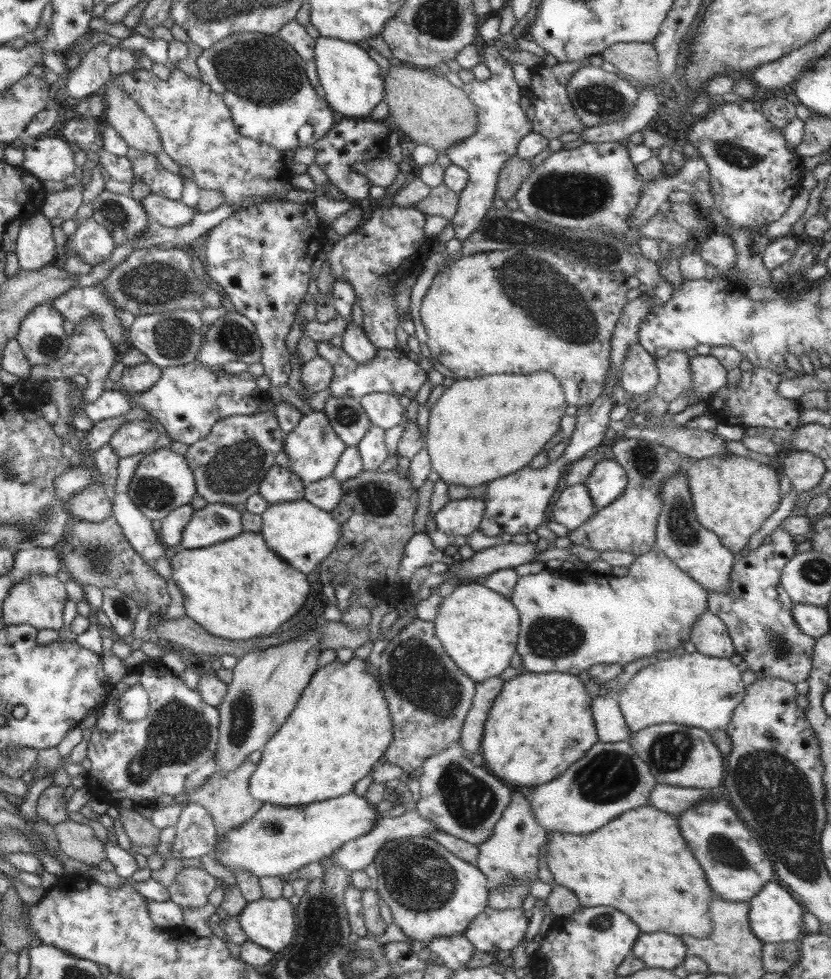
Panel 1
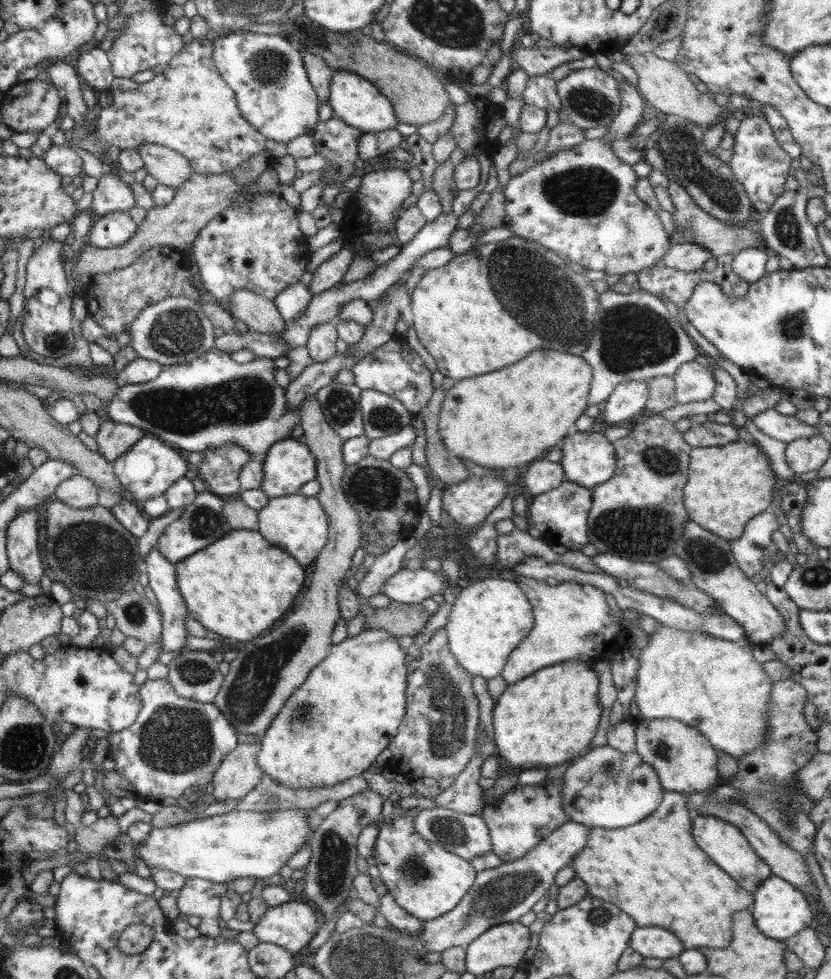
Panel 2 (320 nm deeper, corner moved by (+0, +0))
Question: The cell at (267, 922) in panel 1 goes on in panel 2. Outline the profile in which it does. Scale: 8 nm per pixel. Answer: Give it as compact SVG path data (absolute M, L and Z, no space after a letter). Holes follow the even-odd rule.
M288 901L268 907L259 922L254 922L253 933L260 943L276 944L295 954L314 939L320 925L317 917L310 905Z

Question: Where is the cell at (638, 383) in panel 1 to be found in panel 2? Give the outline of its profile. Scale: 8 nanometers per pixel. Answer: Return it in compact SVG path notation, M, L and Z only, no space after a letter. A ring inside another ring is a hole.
M646 380L621 382L610 393L604 406L604 420L608 425L618 424L622 420L636 416L643 410L649 397Z

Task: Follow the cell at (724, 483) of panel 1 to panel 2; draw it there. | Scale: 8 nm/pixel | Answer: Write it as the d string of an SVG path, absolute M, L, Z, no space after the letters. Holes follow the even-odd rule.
M743 439L713 447L692 447L688 479L683 489L684 506L690 520L706 526L712 534L732 542L744 534L753 516L770 506L779 487L765 452Z

